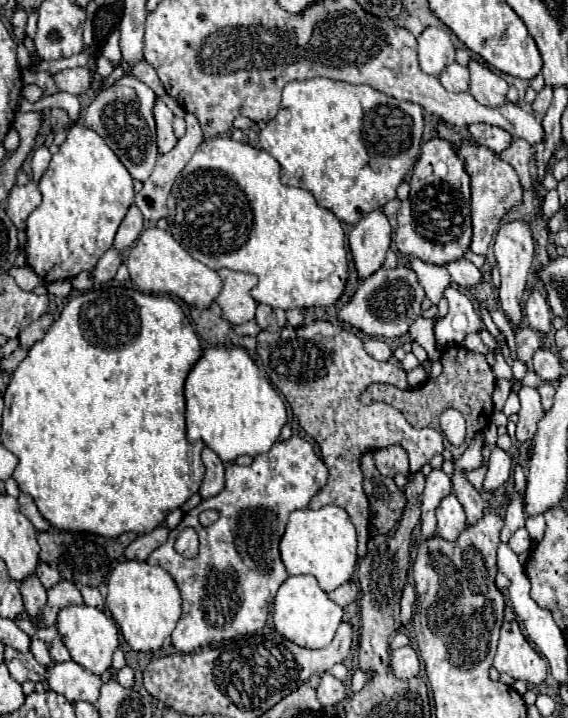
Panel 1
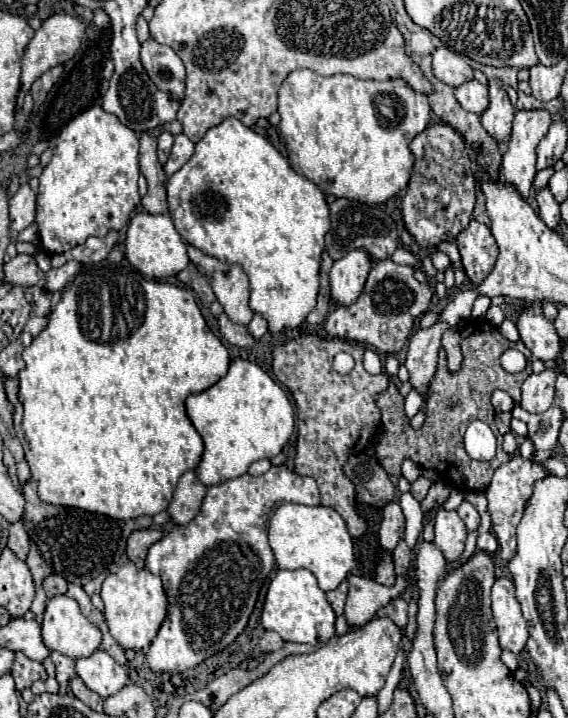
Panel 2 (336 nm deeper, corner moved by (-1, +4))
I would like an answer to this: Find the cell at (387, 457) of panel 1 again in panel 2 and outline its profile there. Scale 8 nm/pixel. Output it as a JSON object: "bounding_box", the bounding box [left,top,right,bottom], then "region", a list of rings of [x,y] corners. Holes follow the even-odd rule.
{"bounding_box":[376,319,532,491],"region":[[[486,319],[466,321],[466,325],[460,327],[460,349],[464,353],[462,367],[456,373],[450,373],[448,363],[446,363],[446,353],[444,353],[444,349],[440,349],[438,369],[436,369],[434,379],[430,381],[430,387],[426,393],[426,421],[424,421],[422,429],[418,429],[418,431],[414,431],[410,427],[410,421],[404,415],[404,398],[400,395],[395,383],[390,381],[388,391],[384,391],[378,397],[378,407],[382,409],[384,433],[376,447],[376,455],[388,475],[400,475],[400,465],[404,459],[412,459],[422,469],[432,469],[438,475],[442,475],[442,479],[450,487],[472,489],[472,491],[474,489],[484,491],[488,487],[494,471],[510,459],[510,455],[506,451],[502,451],[502,447],[500,447],[502,435],[496,429],[492,429],[494,435],[498,437],[498,451],[496,451],[494,459],[474,461],[464,451],[464,431],[476,419],[486,421],[490,427],[494,427],[494,407],[490,407],[490,395],[494,389],[500,387],[502,379],[512,377],[502,371],[500,361],[498,361],[502,351],[506,351],[510,347],[520,349],[528,359],[526,369],[520,373],[520,383],[522,383],[532,373],[532,353],[524,347],[524,343],[522,341],[510,343]]]}

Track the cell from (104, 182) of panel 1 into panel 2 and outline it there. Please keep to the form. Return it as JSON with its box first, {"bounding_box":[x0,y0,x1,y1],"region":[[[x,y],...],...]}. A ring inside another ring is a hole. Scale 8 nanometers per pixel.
{"bounding_box":[36,105,140,255],"region":[[[94,105],[90,111],[78,115],[78,119],[72,119],[58,135],[54,157],[40,175],[36,223],[44,251],[54,255],[64,253],[76,245],[82,245],[92,235],[104,237],[108,231],[122,229],[128,223],[134,207],[140,203],[138,177],[138,135],[130,127],[120,123],[116,115],[106,113],[100,105]]]}

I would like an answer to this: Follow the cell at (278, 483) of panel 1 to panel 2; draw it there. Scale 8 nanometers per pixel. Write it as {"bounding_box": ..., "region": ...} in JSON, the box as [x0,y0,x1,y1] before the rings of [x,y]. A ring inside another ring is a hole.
{"bounding_box":[146,465,320,675],"region":[[[278,465],[270,467],[260,477],[242,475],[226,483],[214,485],[206,491],[200,513],[188,525],[174,525],[168,535],[164,535],[158,543],[150,547],[146,557],[146,569],[162,579],[164,591],[168,595],[168,615],[146,653],[152,671],[174,675],[194,669],[204,659],[222,651],[238,637],[238,633],[242,633],[254,609],[258,591],[274,569],[274,553],[268,545],[266,525],[272,511],[282,503],[320,505],[316,481],[312,477],[296,475],[286,465]]]}

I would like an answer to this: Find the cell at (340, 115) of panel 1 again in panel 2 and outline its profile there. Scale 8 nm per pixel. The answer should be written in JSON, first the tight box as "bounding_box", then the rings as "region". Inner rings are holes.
{"bounding_box":[278,69,430,205],"region":[[[296,69],[284,79],[284,83],[280,85],[280,91],[278,91],[278,113],[280,113],[280,133],[284,137],[284,143],[286,143],[286,149],[288,149],[288,159],[292,163],[294,171],[304,175],[304,177],[308,177],[324,193],[332,193],[334,197],[346,197],[346,199],[354,199],[354,201],[368,203],[368,205],[386,203],[390,197],[394,197],[400,189],[404,189],[408,185],[410,171],[412,171],[412,165],[414,165],[414,155],[408,149],[408,145],[418,133],[422,133],[428,127],[428,121],[430,121],[428,97],[424,93],[416,93],[412,87],[408,87],[408,83],[404,79],[374,81],[374,79],[356,79],[352,75],[322,77],[322,75],[318,75],[318,73],[310,71],[310,69]]]}

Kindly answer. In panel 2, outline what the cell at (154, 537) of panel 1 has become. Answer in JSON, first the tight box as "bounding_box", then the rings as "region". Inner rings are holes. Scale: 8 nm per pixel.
{"bounding_box":[128,527,162,569],"region":[[[150,527],[150,529],[142,529],[142,531],[134,531],[128,537],[128,559],[138,567],[144,569],[144,561],[146,561],[146,553],[150,549],[152,543],[156,543],[158,539],[162,539],[162,529],[160,527]]]}

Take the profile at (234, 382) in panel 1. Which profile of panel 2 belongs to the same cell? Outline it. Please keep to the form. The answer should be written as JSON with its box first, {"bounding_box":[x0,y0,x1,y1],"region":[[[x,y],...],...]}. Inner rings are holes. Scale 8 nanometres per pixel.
{"bounding_box":[186,359,294,487],"region":[[[246,359],[232,361],[228,373],[216,385],[204,389],[198,395],[190,395],[186,399],[186,411],[192,425],[204,441],[204,455],[196,467],[196,475],[206,487],[220,485],[228,479],[244,475],[248,467],[258,459],[276,457],[294,433],[294,409],[284,389],[278,383],[274,383],[272,377],[266,371],[262,371],[256,363],[250,363]]]}

